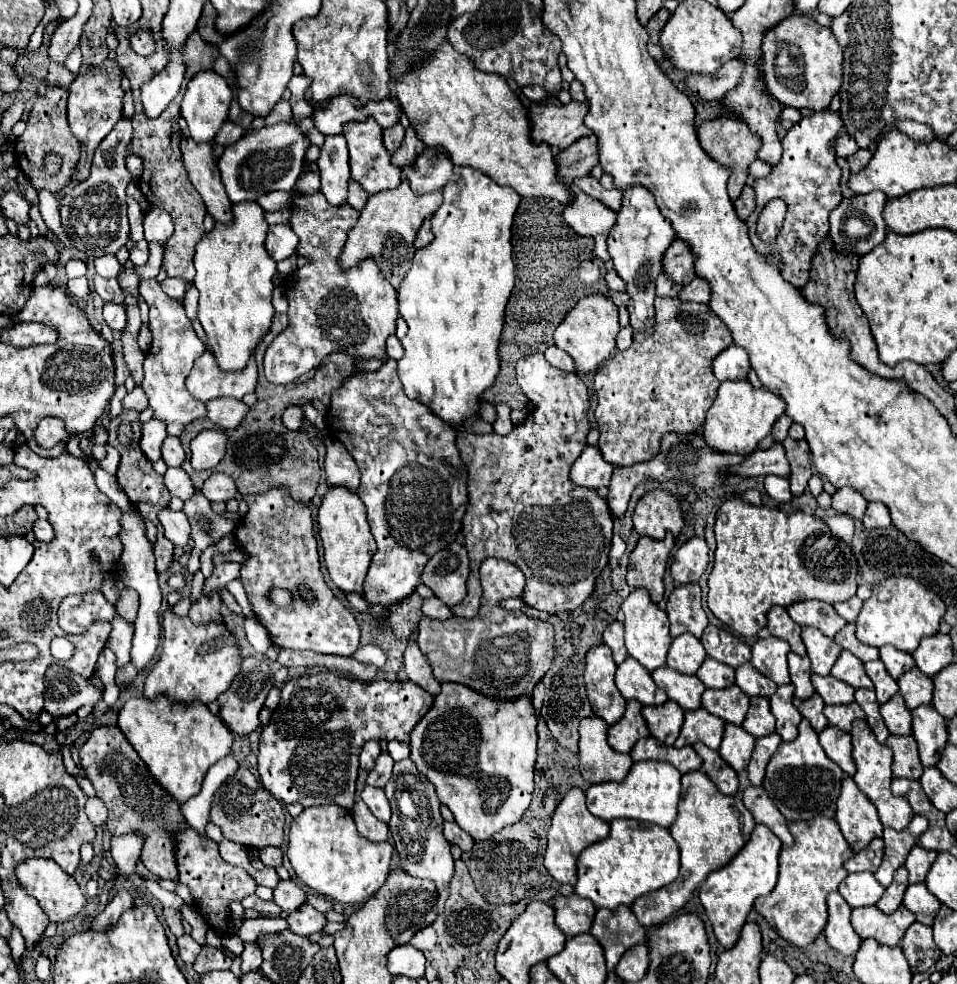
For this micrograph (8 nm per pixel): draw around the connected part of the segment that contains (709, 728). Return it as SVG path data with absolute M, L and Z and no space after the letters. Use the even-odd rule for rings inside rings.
M703 707L695 711L685 711L685 723L675 741L675 747L685 747L701 741L709 749L719 749L723 739L723 729L725 729L725 721L711 715Z

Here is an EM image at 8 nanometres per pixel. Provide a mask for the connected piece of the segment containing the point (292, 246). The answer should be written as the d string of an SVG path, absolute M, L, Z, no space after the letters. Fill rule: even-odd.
M275 225L267 233L265 249L275 261L291 257L297 251L297 245L299 245L299 239L289 225Z

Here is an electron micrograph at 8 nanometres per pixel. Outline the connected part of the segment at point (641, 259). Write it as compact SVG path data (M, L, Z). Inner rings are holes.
M631 185L623 191L623 203L617 213L617 223L609 233L609 255L615 263L615 271L619 277L627 283L627 293L631 295L629 303L629 317L633 331L651 331L653 327L653 299L655 299L655 279L663 273L663 253L675 239L675 229L671 227L671 221L661 215L655 197L651 191L643 185ZM649 265L649 269L643 271L641 267Z

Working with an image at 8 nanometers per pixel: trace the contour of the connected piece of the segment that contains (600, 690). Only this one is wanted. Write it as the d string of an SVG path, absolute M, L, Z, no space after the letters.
M605 643L593 645L585 657L585 689L587 699L593 707L593 713L605 719L609 725L619 721L625 711L625 699L613 683L615 661L611 649Z

